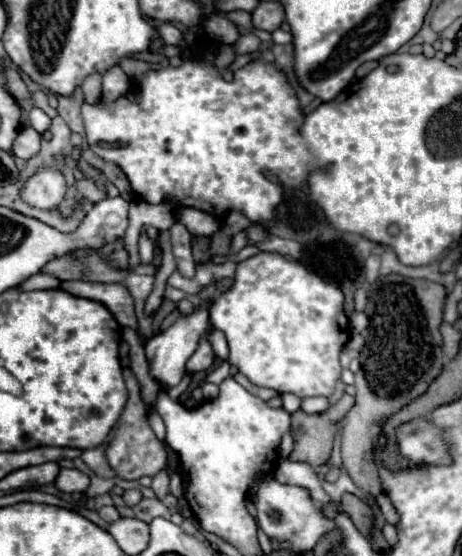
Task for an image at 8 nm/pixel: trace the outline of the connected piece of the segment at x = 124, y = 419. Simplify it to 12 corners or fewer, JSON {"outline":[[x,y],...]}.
{"outline":[[131,369],[123,377],[129,401],[109,443],[109,465],[121,479],[155,477],[167,469],[147,425]]}

